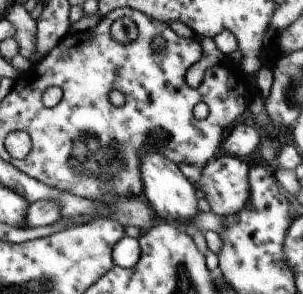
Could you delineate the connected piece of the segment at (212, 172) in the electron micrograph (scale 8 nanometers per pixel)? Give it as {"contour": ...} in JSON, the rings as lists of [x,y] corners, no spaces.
{"contour":[[[225,153],[201,169],[197,187],[204,192],[216,215],[229,217],[245,209],[251,197],[250,167],[245,161]]]}

